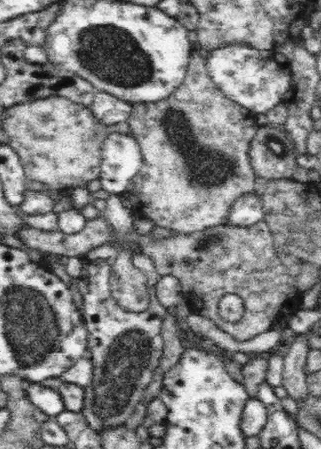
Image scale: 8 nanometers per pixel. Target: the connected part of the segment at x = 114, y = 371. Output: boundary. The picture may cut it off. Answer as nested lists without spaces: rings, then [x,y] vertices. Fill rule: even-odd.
[[[100,247],[84,255],[85,265],[73,280],[78,297],[82,297],[85,324],[90,337],[91,360],[94,362],[94,381],[86,387],[86,409],[82,411],[96,431],[102,426],[122,424],[133,413],[134,407],[142,403],[146,389],[156,377],[158,367],[164,359],[164,317],[169,310],[162,305],[156,293],[161,278],[154,262],[145,255],[134,255],[133,266],[146,271],[150,277],[152,299],[150,309],[144,313],[130,313],[122,309],[111,294],[110,274],[117,254],[111,247]],[[144,361],[148,361],[144,365]]]

